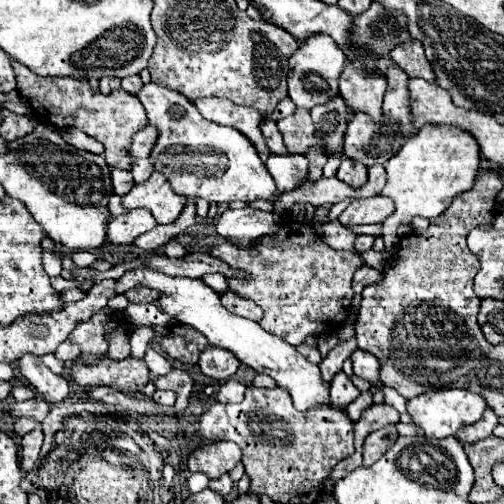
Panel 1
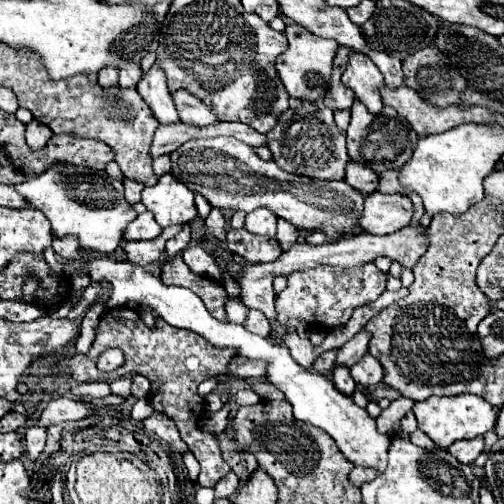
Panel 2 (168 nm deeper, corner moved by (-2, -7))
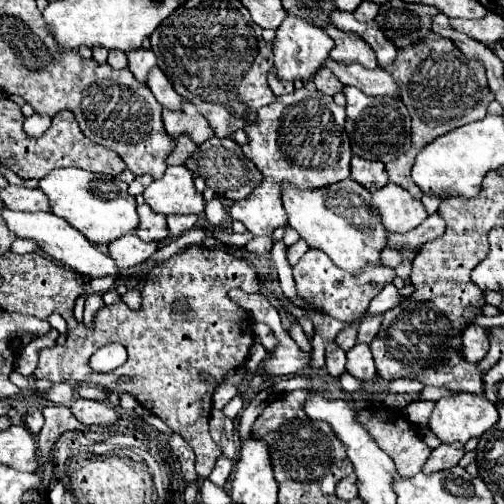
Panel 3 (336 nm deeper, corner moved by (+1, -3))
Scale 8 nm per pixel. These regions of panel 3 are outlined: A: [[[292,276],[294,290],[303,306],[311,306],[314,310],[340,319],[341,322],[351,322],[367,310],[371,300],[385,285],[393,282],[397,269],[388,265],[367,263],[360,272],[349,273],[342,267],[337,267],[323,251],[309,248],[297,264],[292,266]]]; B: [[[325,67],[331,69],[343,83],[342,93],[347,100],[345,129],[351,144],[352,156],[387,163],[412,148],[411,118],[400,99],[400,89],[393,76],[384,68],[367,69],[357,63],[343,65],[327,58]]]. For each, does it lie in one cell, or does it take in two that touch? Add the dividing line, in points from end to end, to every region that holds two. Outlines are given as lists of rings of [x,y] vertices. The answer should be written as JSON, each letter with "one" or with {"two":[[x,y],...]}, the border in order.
{"A":"one","B":{"two":[[344,86],[355,86],[371,96],[387,95],[399,98]]}}

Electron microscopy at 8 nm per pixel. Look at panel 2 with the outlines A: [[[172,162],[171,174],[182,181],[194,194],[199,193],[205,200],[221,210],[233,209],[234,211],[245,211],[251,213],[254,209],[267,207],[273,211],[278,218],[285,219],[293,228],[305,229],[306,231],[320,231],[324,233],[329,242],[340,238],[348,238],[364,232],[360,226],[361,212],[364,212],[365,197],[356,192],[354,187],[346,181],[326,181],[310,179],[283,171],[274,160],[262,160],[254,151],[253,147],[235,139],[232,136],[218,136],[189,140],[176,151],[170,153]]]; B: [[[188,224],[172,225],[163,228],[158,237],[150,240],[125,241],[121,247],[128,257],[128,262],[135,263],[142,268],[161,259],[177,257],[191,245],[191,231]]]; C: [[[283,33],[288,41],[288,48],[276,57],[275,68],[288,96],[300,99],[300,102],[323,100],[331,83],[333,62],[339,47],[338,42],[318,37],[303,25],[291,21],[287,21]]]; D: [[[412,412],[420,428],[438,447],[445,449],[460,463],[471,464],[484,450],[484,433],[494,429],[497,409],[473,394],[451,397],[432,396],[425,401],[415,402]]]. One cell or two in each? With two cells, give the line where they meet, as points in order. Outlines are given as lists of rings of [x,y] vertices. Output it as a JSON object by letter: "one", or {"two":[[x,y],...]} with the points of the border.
{"A":"one","B":{"two":[[182,226],[165,244],[164,256]]},"C":"one","D":{"two":[[482,436],[478,435],[474,438],[455,440],[444,448]]}}

